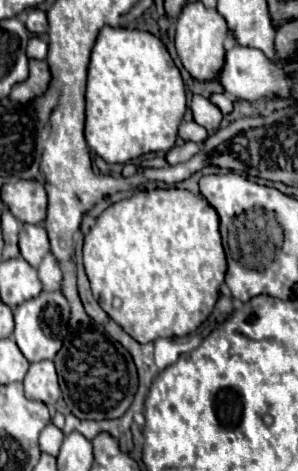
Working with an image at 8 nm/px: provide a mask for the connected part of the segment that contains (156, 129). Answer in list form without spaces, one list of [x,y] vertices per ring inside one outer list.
[[[125,27],[100,30],[88,66],[84,132],[88,146],[104,162],[126,164],[148,152],[168,152],[176,142],[184,110],[184,82],[160,38]]]

